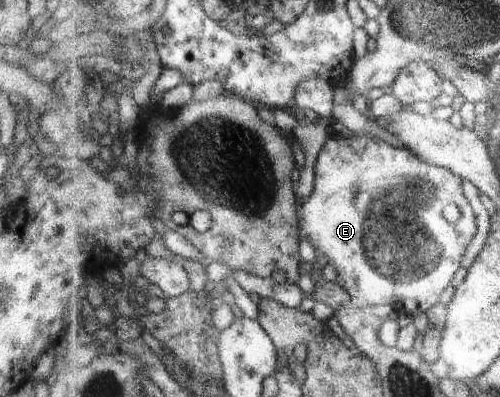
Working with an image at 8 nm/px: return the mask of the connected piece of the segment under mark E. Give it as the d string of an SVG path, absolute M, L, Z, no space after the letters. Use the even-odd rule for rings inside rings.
M353 134L350 143L357 156L348 161L341 157L341 151L346 144L341 138L330 139L323 149L316 170L315 192L301 211L301 235L314 246L317 253L323 254L323 259L345 280L353 307L390 305L403 309L409 315L420 311L430 314L432 308L441 304L443 291L451 286L457 271L463 267L463 255L478 231L477 215L465 195L463 179L451 169L433 166L408 149L397 149L391 143L381 142L373 137L357 137ZM449 205L456 205L461 211L462 216L457 221L449 221L445 217L445 209Z

